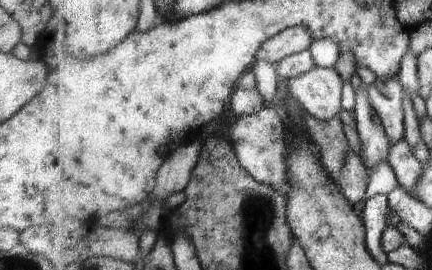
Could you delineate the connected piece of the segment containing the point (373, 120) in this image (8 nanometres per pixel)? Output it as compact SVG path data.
M364 84L356 91L357 106L354 110L362 138L364 153L368 159L369 169L381 161L389 160L390 142L381 115L375 110L370 97L369 85Z

